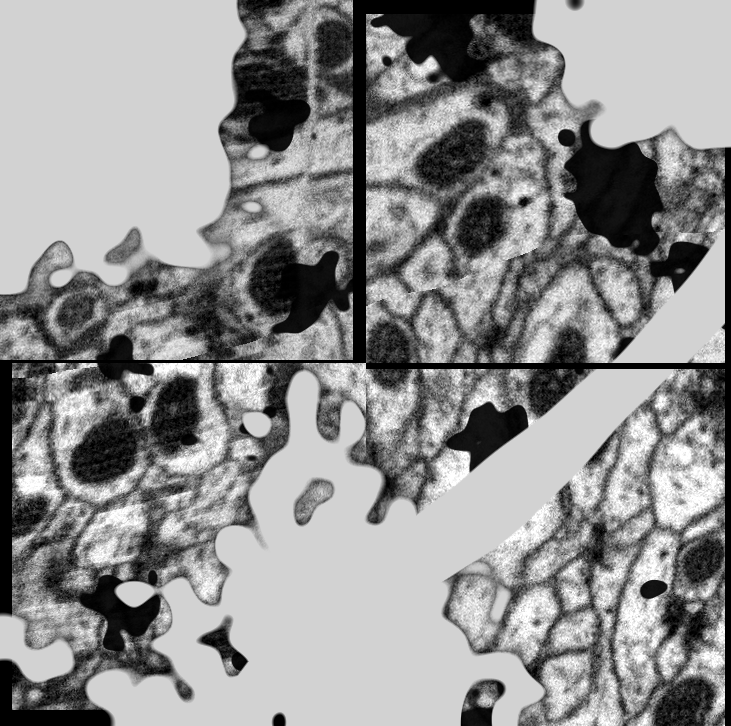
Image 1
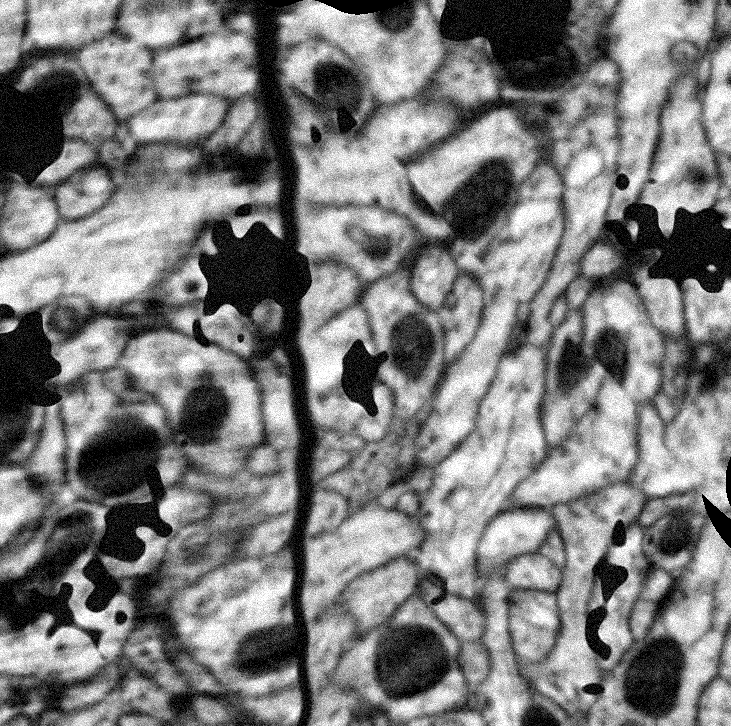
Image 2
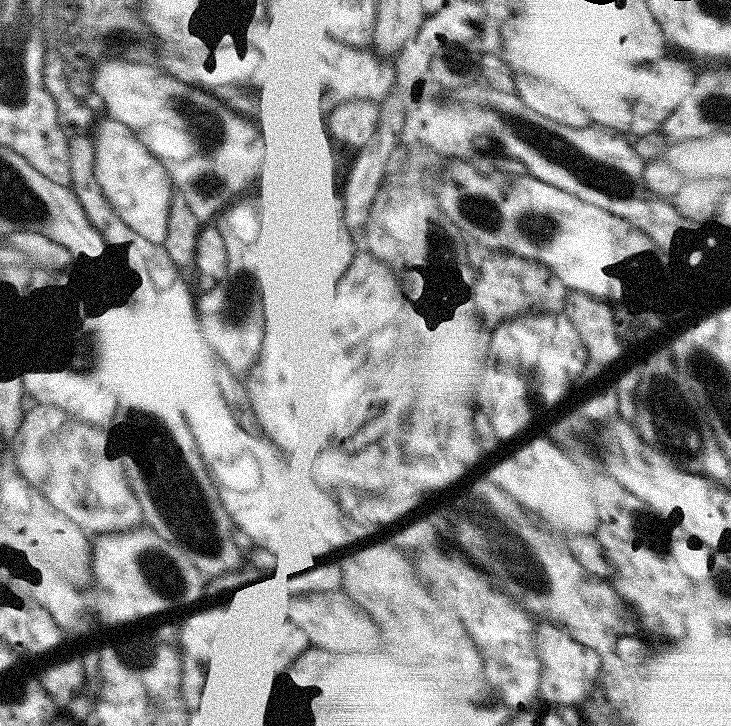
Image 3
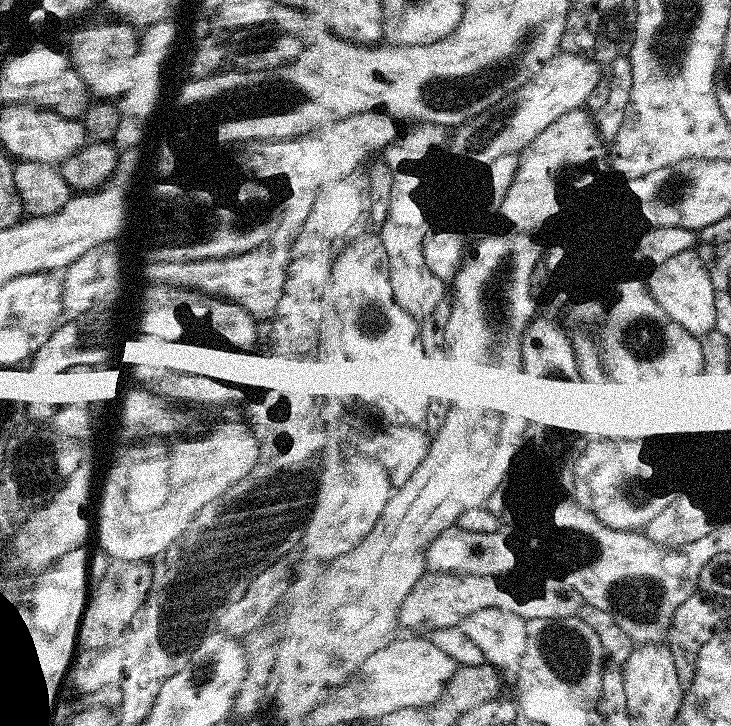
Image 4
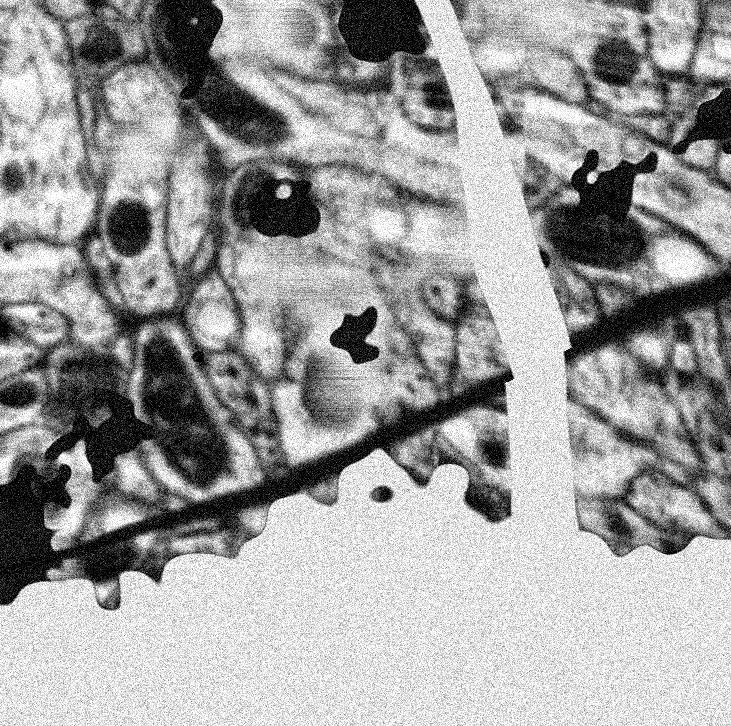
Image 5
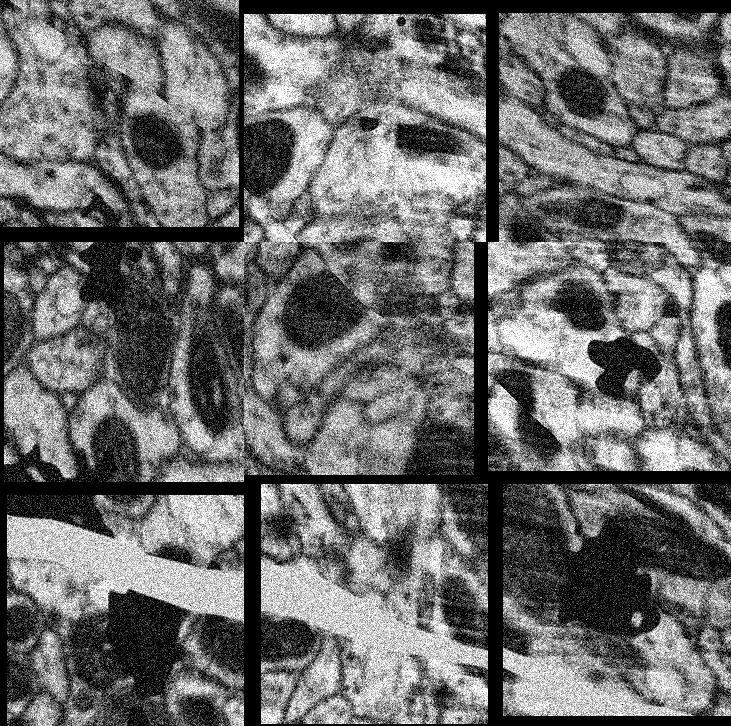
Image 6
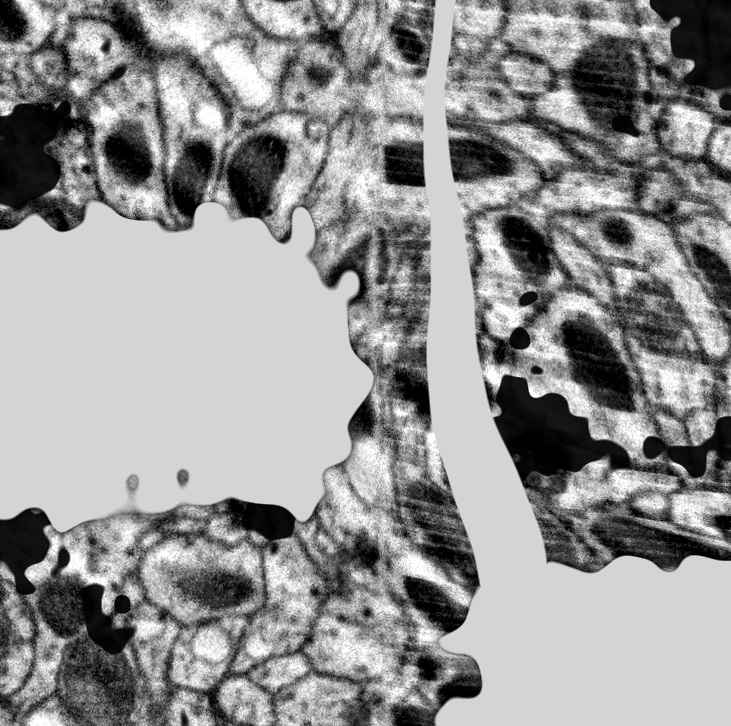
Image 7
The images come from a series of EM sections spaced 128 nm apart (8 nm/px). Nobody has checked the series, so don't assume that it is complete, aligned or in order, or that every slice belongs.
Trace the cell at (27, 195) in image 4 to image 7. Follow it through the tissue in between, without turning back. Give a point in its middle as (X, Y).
(729, 149)

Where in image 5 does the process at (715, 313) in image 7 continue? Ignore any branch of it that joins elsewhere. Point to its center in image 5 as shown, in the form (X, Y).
(597, 236)

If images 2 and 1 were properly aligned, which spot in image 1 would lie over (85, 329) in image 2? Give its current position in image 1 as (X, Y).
(90, 325)

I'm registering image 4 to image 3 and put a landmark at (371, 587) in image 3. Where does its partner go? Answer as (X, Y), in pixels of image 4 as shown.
(381, 583)

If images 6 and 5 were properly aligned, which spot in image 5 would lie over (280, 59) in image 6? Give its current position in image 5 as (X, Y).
(270, 97)

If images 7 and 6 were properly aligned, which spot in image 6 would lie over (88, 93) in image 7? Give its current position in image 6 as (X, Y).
(76, 14)

